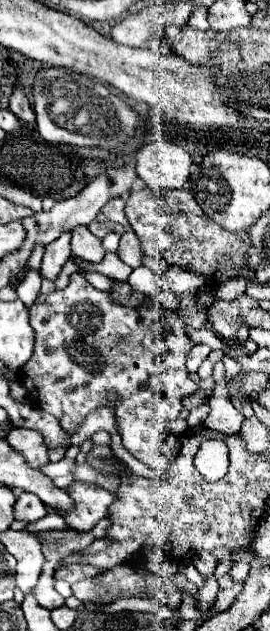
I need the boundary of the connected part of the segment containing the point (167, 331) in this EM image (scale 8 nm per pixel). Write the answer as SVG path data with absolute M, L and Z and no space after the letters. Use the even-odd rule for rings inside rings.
M72 273L70 283L62 291L52 291L48 295L38 295L34 305L30 307L30 321L36 331L36 347L34 353L20 369L20 381L28 389L28 397L42 411L54 415L62 429L74 433L74 429L86 419L88 411L106 405L106 393L120 393L120 403L116 403L116 415L120 421L122 445L142 463L162 473L168 469L170 461L162 455L162 443L168 437L166 421L176 419L182 411L182 399L192 395L198 385L188 377L186 357L192 349L192 341L186 335L184 327L190 325L200 329L206 325L206 309L196 303L194 295L180 297L180 309L168 311L164 307L146 311L134 307L122 307L110 301L106 291L98 291L92 287L80 273ZM84 345L98 351L100 359L90 359L84 355Z

